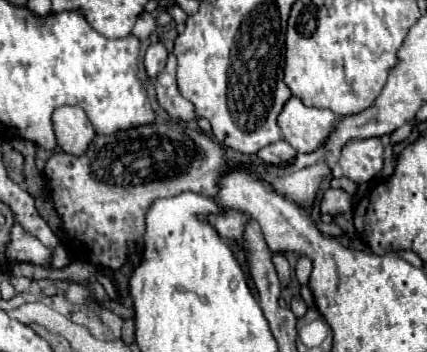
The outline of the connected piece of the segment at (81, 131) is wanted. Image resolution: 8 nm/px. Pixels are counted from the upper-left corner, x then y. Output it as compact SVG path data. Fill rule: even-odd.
M59 107L53 113L53 127L57 145L71 155L83 155L83 151L87 151L91 139L95 137L95 129L91 127L81 107Z

